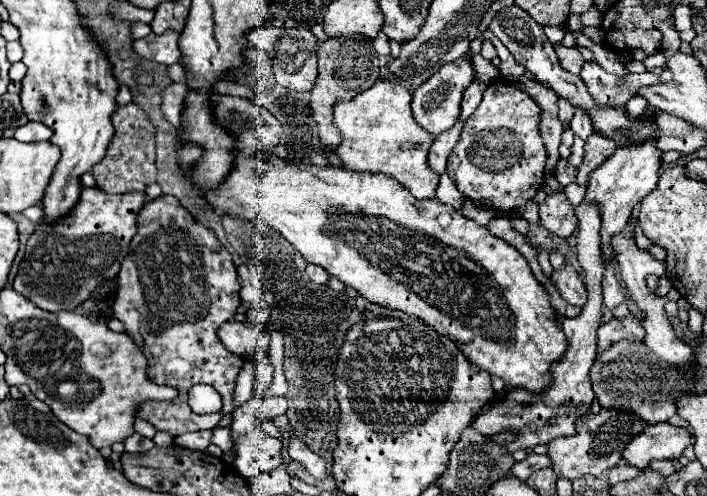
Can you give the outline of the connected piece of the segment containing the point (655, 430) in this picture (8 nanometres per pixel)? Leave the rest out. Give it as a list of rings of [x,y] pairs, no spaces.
[[[668,422],[646,426],[644,432],[624,448],[624,460],[644,470],[652,460],[678,460],[688,444],[690,434],[684,428]]]

